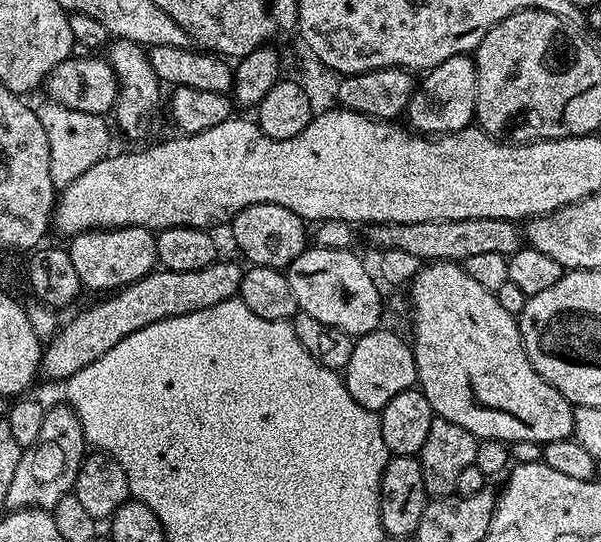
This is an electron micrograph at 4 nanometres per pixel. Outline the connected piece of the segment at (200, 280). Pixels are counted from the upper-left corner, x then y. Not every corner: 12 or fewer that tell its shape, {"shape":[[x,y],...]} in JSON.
{"shape":[[242,265],[156,268],[43,346],[62,383],[157,320],[236,297]]}

